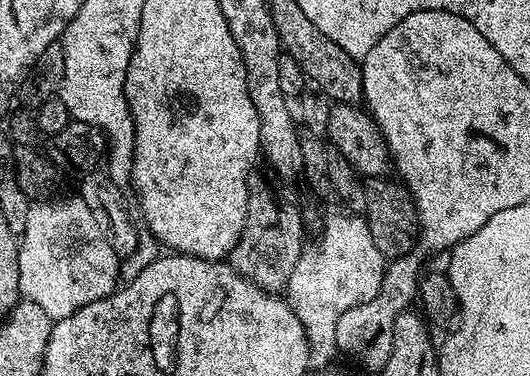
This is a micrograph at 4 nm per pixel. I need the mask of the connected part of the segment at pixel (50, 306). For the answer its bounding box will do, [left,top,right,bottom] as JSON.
[18,196,122,320]

